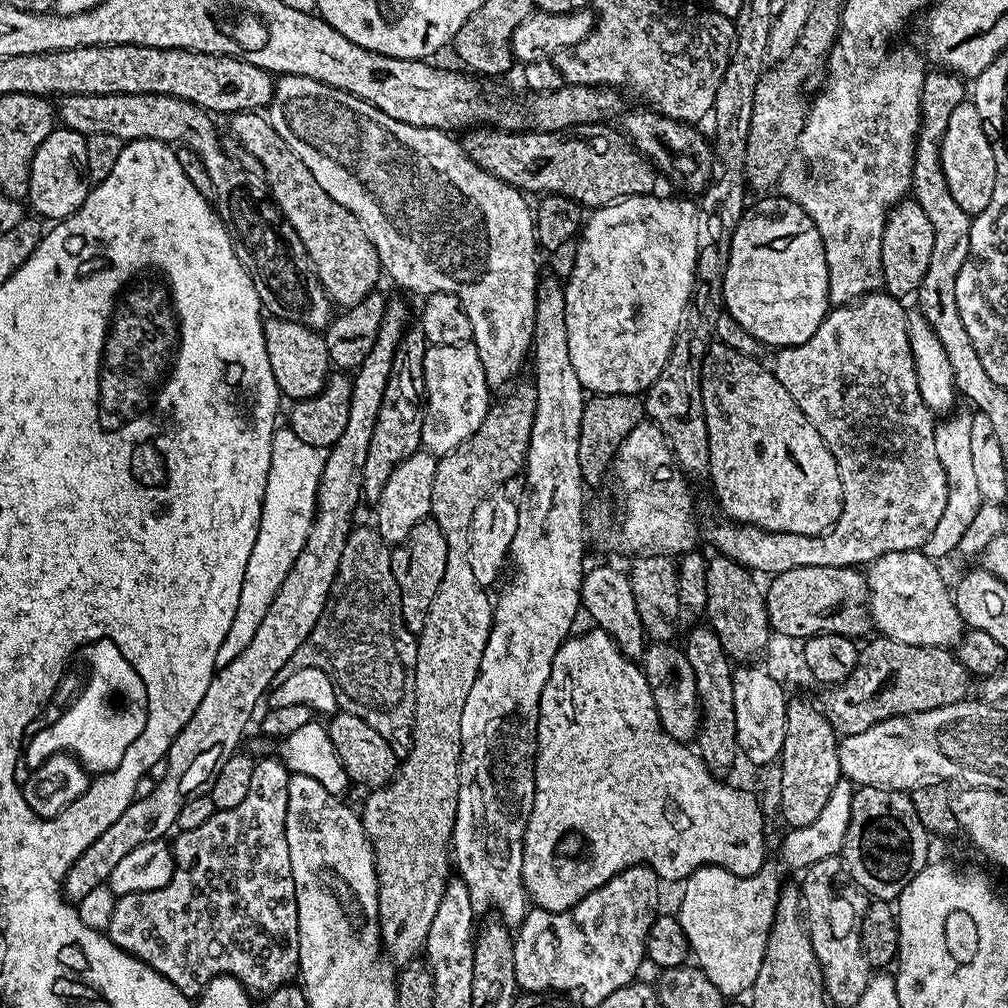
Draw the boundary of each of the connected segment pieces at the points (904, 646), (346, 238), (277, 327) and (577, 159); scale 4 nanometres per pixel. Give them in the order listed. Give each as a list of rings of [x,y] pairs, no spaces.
[[[869,639],[869,644],[860,648],[860,657],[850,678],[829,687],[828,697],[822,703],[824,717],[841,737],[862,734],[862,730],[870,730],[870,726],[886,718],[909,716],[969,699],[970,674],[949,649],[875,639]]]
[[[259,111],[234,112],[231,113],[229,120],[232,120],[228,128],[232,131],[233,138],[264,167],[264,176],[268,179],[269,190],[272,191],[271,203],[279,208],[280,215],[290,222],[290,226],[294,226],[305,252],[308,253],[308,259],[316,269],[316,276],[333,305],[351,306],[362,302],[362,298],[377,291],[379,284],[376,283],[382,280],[378,250],[374,248],[374,242],[368,237],[358,217],[350,214],[346,206],[334,202],[334,198],[330,198],[330,194],[326,194],[326,190],[322,190],[322,186],[314,182],[314,174],[310,174],[306,162],[302,162],[302,158],[298,158],[298,154],[294,154],[294,150],[286,146],[284,139],[276,133],[274,126],[268,121],[267,115]]]
[[[265,319],[264,337],[266,352],[270,354],[270,370],[274,370],[274,382],[278,382],[281,393],[289,401],[309,400],[324,388],[330,375],[330,361],[326,342],[317,329],[307,328],[298,322]]]
[[[593,122],[579,125],[575,130],[558,132],[537,132],[535,130],[505,130],[499,126],[472,126],[463,133],[464,153],[482,170],[494,174],[502,182],[511,184],[525,194],[555,194],[568,196],[576,200],[585,209],[600,208],[604,204],[613,204],[622,196],[648,194],[658,181],[654,165],[644,156],[619,127],[611,128],[608,122]]]

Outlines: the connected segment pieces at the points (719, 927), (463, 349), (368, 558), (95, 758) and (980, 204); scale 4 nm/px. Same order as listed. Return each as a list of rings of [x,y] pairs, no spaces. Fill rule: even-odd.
[[[842,778],[838,786],[834,786],[818,818],[808,826],[789,829],[782,840],[778,862],[765,859],[753,876],[740,876],[724,867],[704,865],[696,868],[683,883],[680,906],[676,910],[677,920],[693,957],[697,958],[697,965],[726,998],[745,995],[757,980],[766,942],[776,920],[777,902],[784,888],[784,870],[804,872],[814,862],[822,862],[822,858],[843,853],[855,794],[852,781]]]
[[[433,344],[425,350],[424,382],[426,399],[422,422],[422,448],[439,458],[450,450],[462,446],[486,418],[490,407],[490,389],[486,382],[486,370],[482,370],[482,358],[478,358],[476,345]]]
[[[353,527],[348,535],[346,550],[342,550],[342,562],[338,566],[332,592],[316,623],[314,642],[297,650],[292,657],[291,667],[310,668],[317,661],[328,670],[336,667],[331,678],[332,685],[336,687],[339,711],[358,714],[362,722],[374,726],[374,730],[378,730],[378,734],[382,734],[382,738],[392,744],[396,757],[403,758],[412,749],[412,727],[416,724],[417,643],[417,637],[402,618],[398,582],[392,573],[392,548],[381,538],[375,527]]]
[[[102,634],[98,638],[86,638],[80,640],[74,648],[74,663],[76,671],[74,677],[77,680],[77,692],[74,702],[64,706],[47,707],[48,717],[41,730],[40,741],[30,742],[28,760],[30,764],[38,764],[42,758],[46,758],[56,748],[70,746],[80,752],[80,756],[88,762],[92,762],[92,778],[98,780],[102,774],[114,773],[123,767],[130,758],[129,747],[139,741],[139,735],[149,732],[147,722],[147,696],[145,694],[148,680],[136,669],[134,661],[129,660],[126,650],[115,641],[115,636]]]
[[[964,99],[954,109],[954,114],[950,114],[950,126],[946,126],[940,161],[946,174],[946,182],[950,182],[950,194],[954,194],[958,206],[962,206],[962,210],[966,210],[968,216],[977,216],[979,212],[986,210],[986,206],[990,206],[996,181],[994,150],[982,118],[971,99]]]

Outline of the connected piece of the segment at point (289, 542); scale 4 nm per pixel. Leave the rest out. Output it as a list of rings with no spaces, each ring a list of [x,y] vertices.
[[[287,426],[277,427],[273,432],[270,474],[266,478],[266,494],[262,502],[258,538],[254,538],[254,550],[250,550],[250,562],[246,562],[246,574],[242,578],[242,594],[238,594],[238,610],[234,610],[234,622],[230,622],[226,642],[222,642],[222,647],[218,649],[217,668],[230,666],[230,662],[234,662],[234,658],[238,658],[238,654],[242,654],[246,646],[250,646],[258,626],[262,626],[262,618],[266,618],[266,610],[270,610],[270,602],[274,602],[274,594],[278,594],[286,574],[290,574],[290,566],[294,566],[312,529],[312,520],[316,517],[316,495],[318,482],[322,478],[325,455],[325,449],[310,446],[310,442],[302,442],[302,438],[298,438],[298,434],[294,434]]]

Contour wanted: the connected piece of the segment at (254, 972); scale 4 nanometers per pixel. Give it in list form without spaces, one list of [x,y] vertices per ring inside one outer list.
[[[273,758],[273,760],[257,759],[254,775],[250,781],[250,794],[246,794],[246,798],[242,798],[242,802],[238,802],[238,806],[219,809],[210,818],[210,822],[202,822],[202,826],[198,826],[198,830],[180,832],[177,835],[176,844],[174,840],[176,869],[170,882],[166,882],[166,886],[162,886],[158,890],[131,892],[119,897],[116,901],[116,909],[113,910],[108,919],[106,935],[122,951],[146,962],[158,974],[162,974],[167,980],[174,982],[174,986],[178,986],[178,990],[182,990],[182,994],[186,997],[199,997],[214,976],[234,977],[252,994],[257,994],[256,992],[267,994],[297,979],[300,966],[298,962],[298,906],[297,894],[294,890],[294,874],[290,870],[290,846],[287,845],[286,841],[286,802],[288,801],[289,775],[289,770],[284,765],[283,760],[279,758]]]

